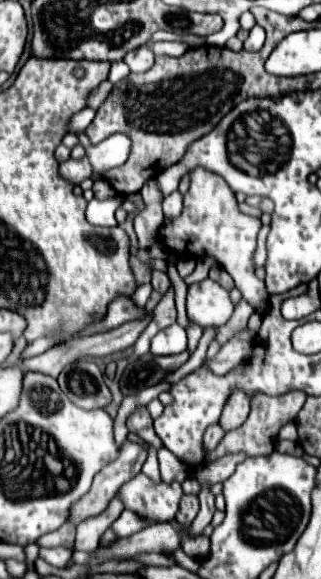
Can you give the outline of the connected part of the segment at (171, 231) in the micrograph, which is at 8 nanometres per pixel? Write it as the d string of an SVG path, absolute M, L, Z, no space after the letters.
M196 167L190 173L190 189L184 195L184 209L178 217L168 219L164 217L162 229L158 229L158 241L168 249L170 255L182 259L188 257L188 243L190 243L190 257L212 257L216 259L234 279L242 297L254 305L254 313L262 315L262 305L268 299L266 285L254 273L254 251L256 251L256 237L262 227L262 221L252 215L244 215L238 209L234 191L220 175Z

